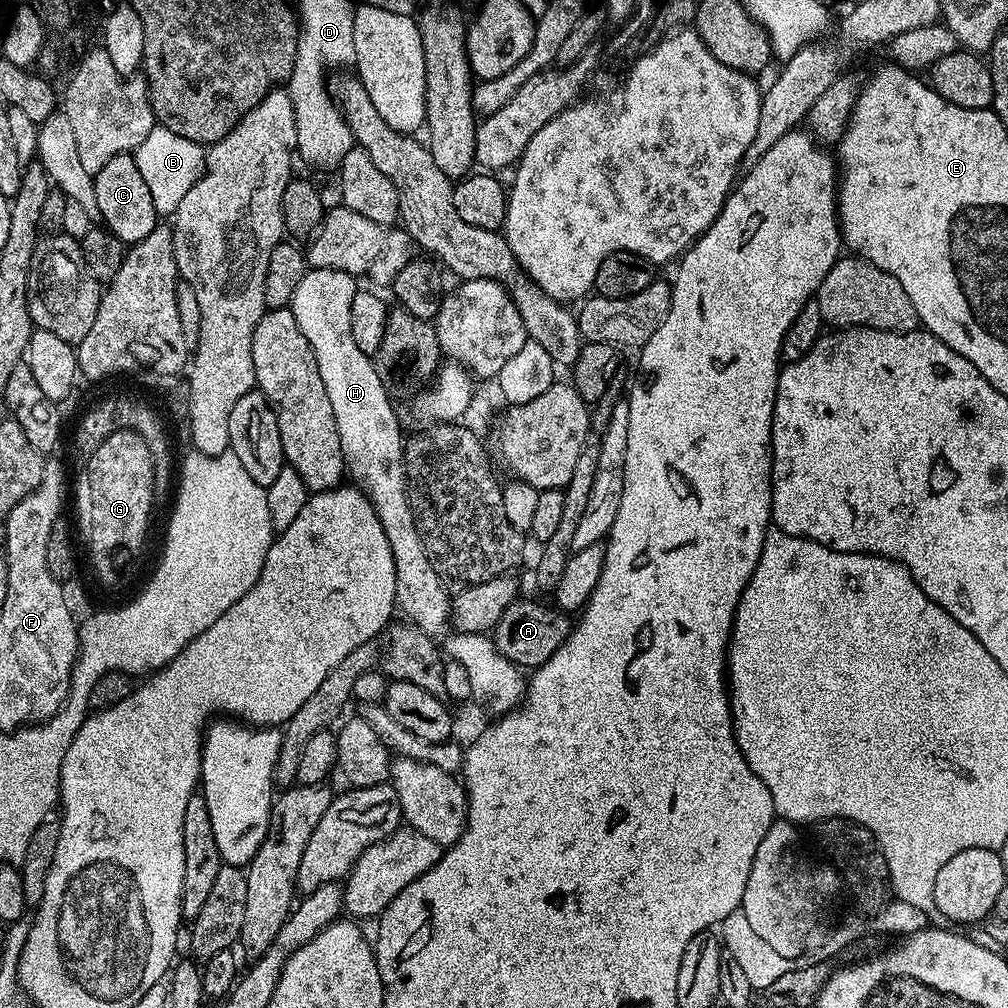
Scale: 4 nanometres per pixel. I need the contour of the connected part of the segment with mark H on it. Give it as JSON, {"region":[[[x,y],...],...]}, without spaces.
{"region":[[[313,268],[304,273],[302,282],[298,282],[298,290],[294,290],[290,307],[298,322],[298,330],[306,334],[306,342],[310,342],[310,350],[314,350],[318,374],[322,374],[322,386],[326,386],[330,406],[334,406],[334,422],[338,426],[338,438],[342,442],[342,454],[347,471],[357,480],[353,481],[374,506],[382,522],[382,530],[386,530],[386,538],[390,538],[399,611],[404,611],[408,615],[407,619],[417,624],[426,635],[440,638],[440,635],[450,628],[450,592],[444,589],[445,581],[428,556],[426,546],[418,534],[414,514],[410,510],[408,475],[404,469],[406,436],[405,433],[400,433],[400,420],[396,417],[396,408],[392,405],[391,398],[388,397],[389,385],[385,384],[378,374],[373,357],[362,354],[362,350],[358,350],[358,342],[354,342],[354,334],[350,334],[350,306],[354,303],[354,294],[357,291],[357,277],[333,268]]]}

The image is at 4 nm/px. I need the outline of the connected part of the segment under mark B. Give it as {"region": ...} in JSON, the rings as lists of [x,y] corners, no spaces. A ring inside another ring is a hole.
{"region":[[[159,126],[146,134],[146,142],[139,144],[134,155],[138,171],[146,181],[146,186],[150,186],[150,198],[154,198],[154,206],[160,214],[175,213],[178,202],[182,202],[182,198],[190,191],[190,186],[198,182],[206,163],[205,145],[190,138],[182,138],[182,134],[174,134],[174,130]]]}

